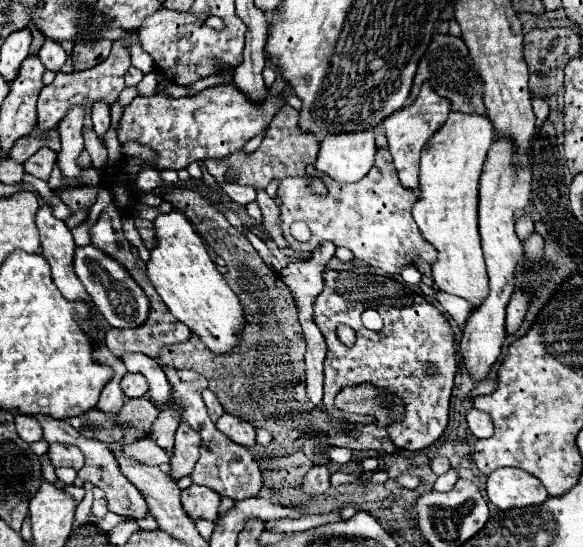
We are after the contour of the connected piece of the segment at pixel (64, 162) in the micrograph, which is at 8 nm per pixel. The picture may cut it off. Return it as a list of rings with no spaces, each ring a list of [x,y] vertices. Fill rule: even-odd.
[[[70,108],[70,112],[66,112],[66,116],[58,124],[58,130],[62,136],[62,150],[58,154],[58,166],[70,182],[74,182],[82,176],[84,184],[96,186],[96,184],[100,184],[100,170],[80,168],[76,164],[76,158],[84,150],[84,138],[82,138],[84,112],[86,112],[84,108]],[[88,176],[90,176],[90,180],[88,180]]]

